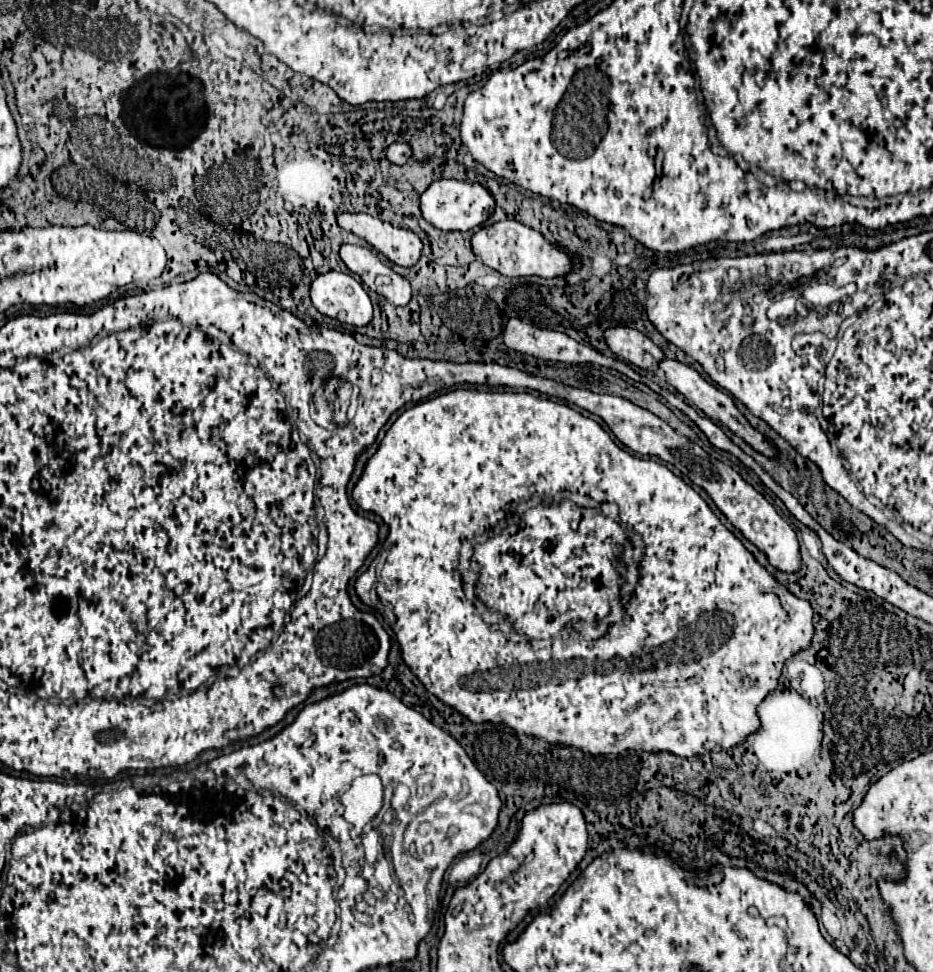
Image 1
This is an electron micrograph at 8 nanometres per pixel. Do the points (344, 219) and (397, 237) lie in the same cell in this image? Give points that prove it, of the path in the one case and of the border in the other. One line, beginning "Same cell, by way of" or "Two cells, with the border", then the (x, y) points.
Same cell, by way of (371, 229)

